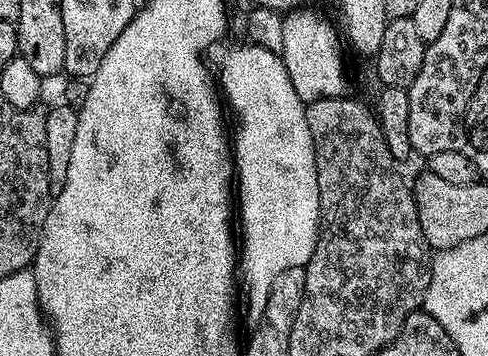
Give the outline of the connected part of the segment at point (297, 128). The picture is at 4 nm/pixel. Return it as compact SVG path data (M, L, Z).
M243 41L239 47L230 47L222 55L222 68L219 71L216 71L216 79L220 84L221 94L224 96L225 106L228 108L229 114L232 116L234 114L234 119L238 122L238 132L235 130L232 135L232 154L234 156L234 169L236 172L236 215L240 220L242 219L242 231L240 227L240 291L246 294L246 315L251 319L251 324L258 324L262 319L262 314L264 313L264 307L268 305L268 295L272 293L272 284L275 283L276 277L280 277L280 273L284 273L284 269L292 269L293 267L305 267L306 262L312 257L312 253L316 249L318 244L318 232L320 230L320 224L322 221L322 210L320 209L320 185L316 181L316 153L314 152L314 142L312 141L312 129L308 125L308 117L306 116L306 103L297 95L296 88L292 85L292 80L288 75L288 69L285 68L285 65L282 63L282 56L277 51L269 51L263 47L256 47L253 43L249 41Z

